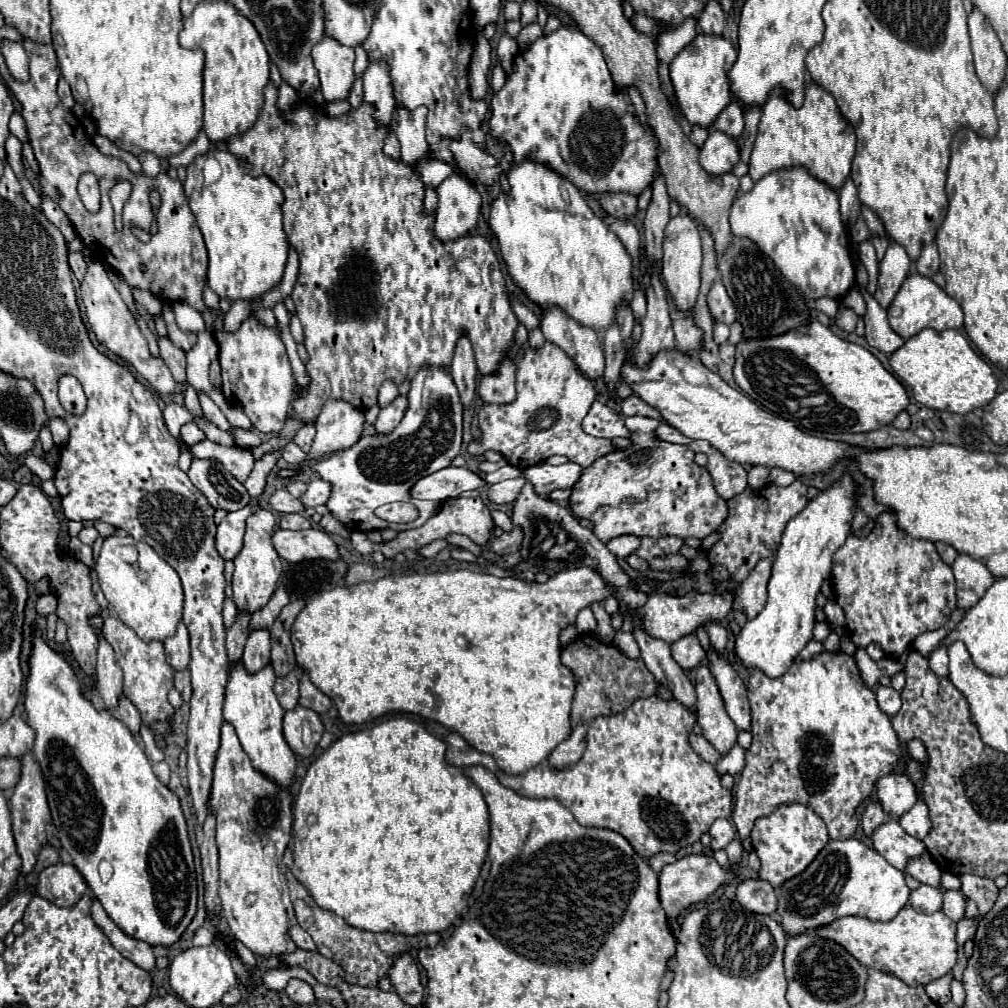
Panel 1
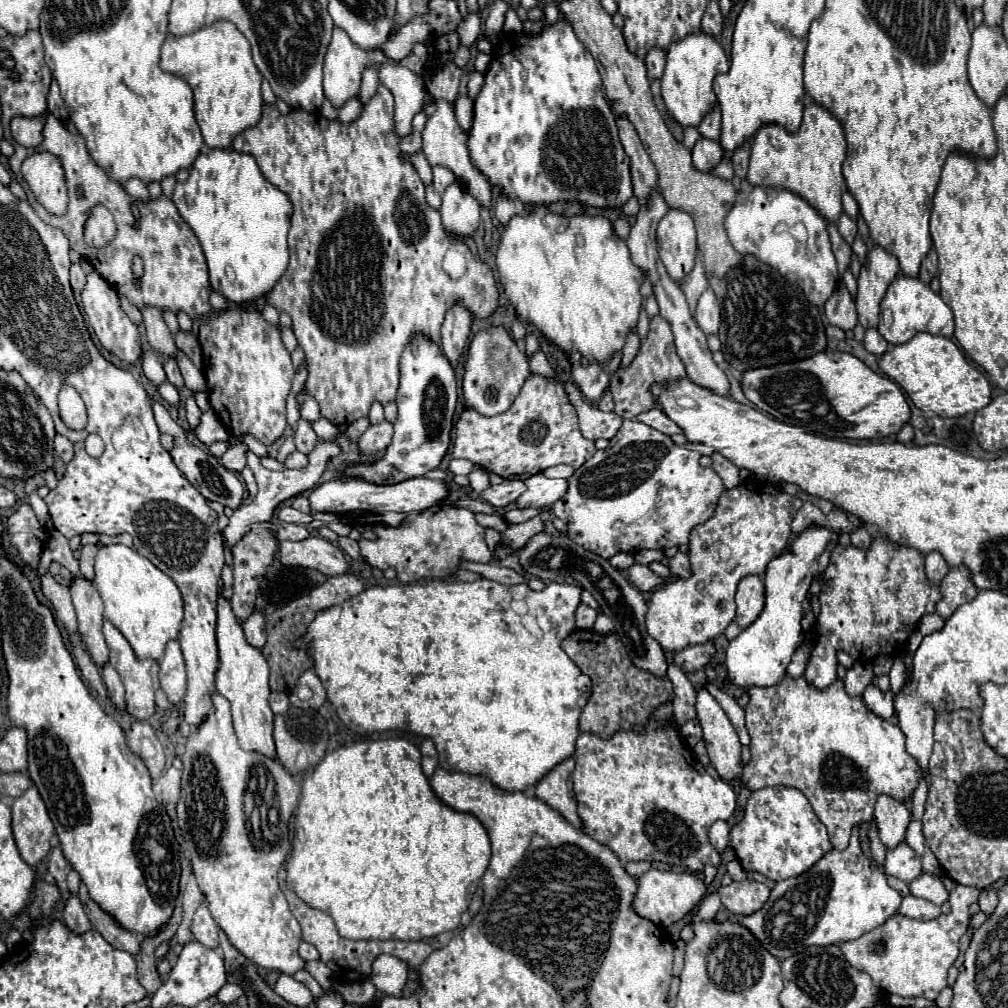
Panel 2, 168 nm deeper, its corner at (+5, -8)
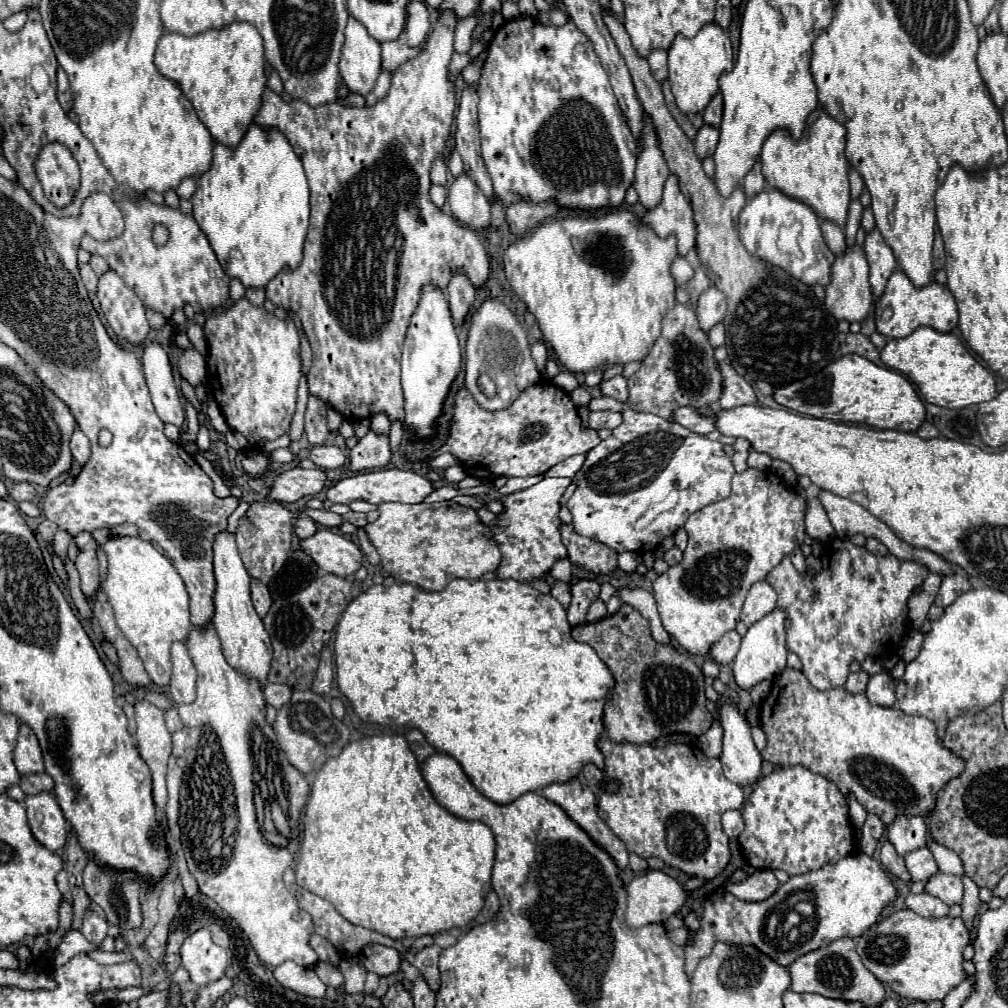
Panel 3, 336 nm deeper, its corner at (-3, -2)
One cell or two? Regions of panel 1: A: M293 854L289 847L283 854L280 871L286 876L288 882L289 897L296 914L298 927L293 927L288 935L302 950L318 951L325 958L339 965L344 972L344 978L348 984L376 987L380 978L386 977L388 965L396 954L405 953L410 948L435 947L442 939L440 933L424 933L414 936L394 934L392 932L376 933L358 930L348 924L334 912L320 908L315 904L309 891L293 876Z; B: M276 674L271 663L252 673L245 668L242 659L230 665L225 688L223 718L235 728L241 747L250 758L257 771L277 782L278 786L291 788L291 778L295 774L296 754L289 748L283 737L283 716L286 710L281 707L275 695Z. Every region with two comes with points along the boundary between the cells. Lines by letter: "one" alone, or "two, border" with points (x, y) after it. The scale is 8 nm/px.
A: two, border (298, 927), (300, 926), (309, 934), (316, 950)
B: one

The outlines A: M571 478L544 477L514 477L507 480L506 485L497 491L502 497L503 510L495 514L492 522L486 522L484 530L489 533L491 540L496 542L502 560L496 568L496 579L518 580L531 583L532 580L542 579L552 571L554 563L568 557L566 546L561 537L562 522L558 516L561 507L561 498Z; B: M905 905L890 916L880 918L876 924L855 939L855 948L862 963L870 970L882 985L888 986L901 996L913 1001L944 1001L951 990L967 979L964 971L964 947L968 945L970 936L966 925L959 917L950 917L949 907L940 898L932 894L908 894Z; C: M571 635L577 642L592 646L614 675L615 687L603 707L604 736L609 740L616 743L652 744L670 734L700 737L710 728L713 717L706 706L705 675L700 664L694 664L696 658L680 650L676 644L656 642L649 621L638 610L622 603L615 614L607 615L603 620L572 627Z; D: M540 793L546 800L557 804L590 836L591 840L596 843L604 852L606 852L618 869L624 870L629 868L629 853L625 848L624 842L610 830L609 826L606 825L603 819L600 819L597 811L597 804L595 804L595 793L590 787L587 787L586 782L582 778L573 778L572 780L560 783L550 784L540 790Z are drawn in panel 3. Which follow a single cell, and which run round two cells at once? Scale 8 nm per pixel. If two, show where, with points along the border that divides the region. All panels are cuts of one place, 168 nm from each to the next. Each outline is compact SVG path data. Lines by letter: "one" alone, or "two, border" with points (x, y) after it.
A: two, border (545, 477), (529, 487), (513, 491), (502, 497)
B: two, border (906, 907), (924, 917), (936, 918), (948, 915)
C: one
D: one

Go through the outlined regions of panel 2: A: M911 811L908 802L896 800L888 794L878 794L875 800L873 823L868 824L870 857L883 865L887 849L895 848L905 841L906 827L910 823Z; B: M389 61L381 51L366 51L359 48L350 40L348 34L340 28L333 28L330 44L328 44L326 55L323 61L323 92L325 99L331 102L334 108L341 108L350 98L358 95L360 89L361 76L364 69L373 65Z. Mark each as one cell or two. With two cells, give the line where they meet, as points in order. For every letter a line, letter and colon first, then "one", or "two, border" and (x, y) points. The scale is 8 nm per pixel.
A: two, border (873, 822), (879, 839), (886, 849)
B: one

